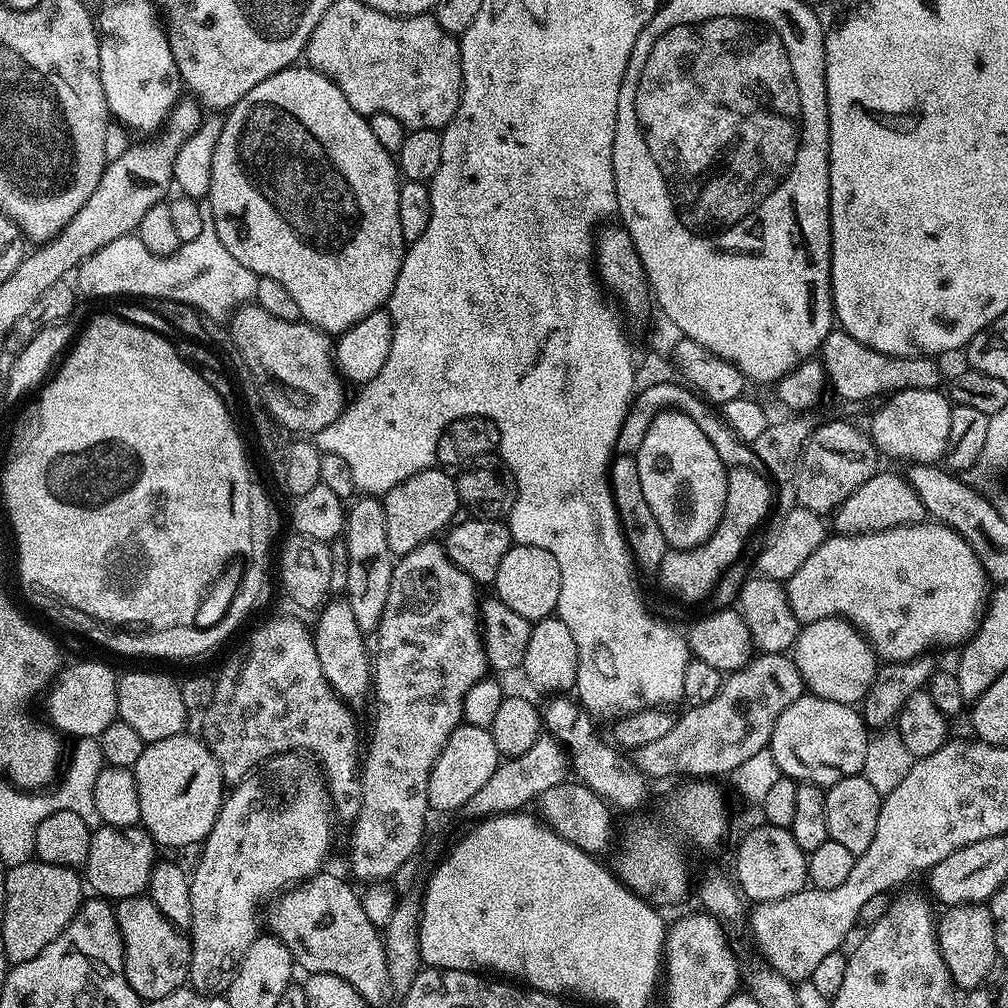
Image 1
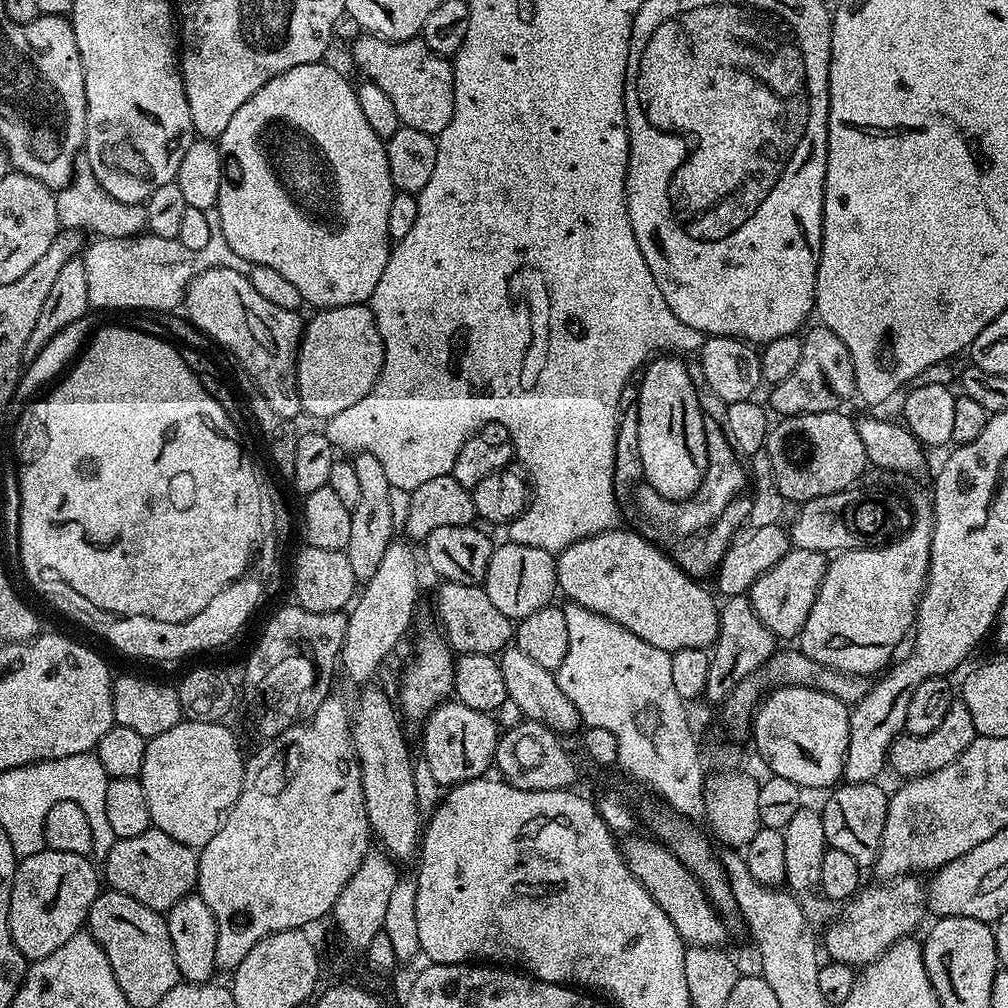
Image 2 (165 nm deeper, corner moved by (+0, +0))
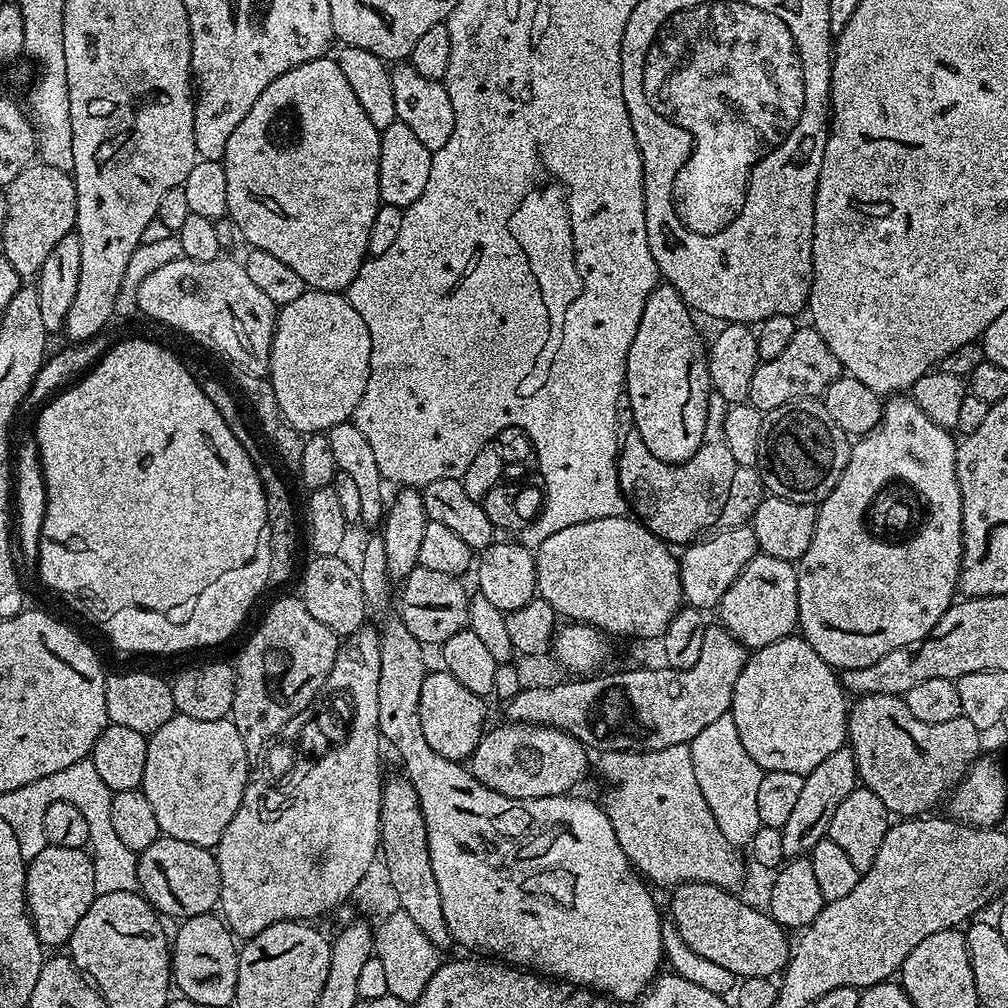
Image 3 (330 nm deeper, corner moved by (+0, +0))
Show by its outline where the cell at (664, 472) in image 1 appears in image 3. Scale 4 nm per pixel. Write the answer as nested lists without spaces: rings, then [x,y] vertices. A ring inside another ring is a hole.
[[[667,282],[657,283],[655,290],[646,298],[646,310],[642,310],[642,322],[638,322],[638,330],[634,334],[634,342],[630,342],[630,354],[626,358],[624,386],[626,389],[626,399],[633,410],[634,430],[642,438],[642,442],[646,442],[650,454],[654,454],[654,458],[662,458],[662,462],[666,462],[667,464],[681,464],[690,459],[702,442],[702,430],[706,430],[706,406],[708,405],[708,393],[710,391],[708,382],[708,353],[706,351],[706,342],[700,336],[700,330],[697,321],[694,319],[692,309],[689,308],[688,303],[678,294],[678,290],[674,290]]]

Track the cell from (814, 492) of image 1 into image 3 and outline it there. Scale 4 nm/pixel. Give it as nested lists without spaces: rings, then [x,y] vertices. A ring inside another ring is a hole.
[[[793,398],[787,404],[764,413],[756,468],[771,495],[799,504],[816,504],[838,486],[838,478],[842,478],[842,470],[846,470],[851,453],[848,433],[834,422],[819,399]]]

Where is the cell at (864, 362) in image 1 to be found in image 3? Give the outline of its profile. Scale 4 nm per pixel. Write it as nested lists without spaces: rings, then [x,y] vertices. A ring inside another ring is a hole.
[[[800,326],[797,327],[794,338],[790,338],[790,346],[786,346],[786,350],[778,354],[778,358],[765,360],[756,367],[754,378],[750,378],[747,403],[766,413],[787,404],[793,398],[820,398],[841,374],[838,358],[834,358],[822,334],[818,334],[811,326]]]

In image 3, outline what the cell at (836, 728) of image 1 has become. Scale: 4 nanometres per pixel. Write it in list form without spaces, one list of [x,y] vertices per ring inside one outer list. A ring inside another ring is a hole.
[[[793,634],[755,649],[749,655],[742,674],[738,674],[738,682],[734,682],[730,714],[734,718],[734,726],[738,726],[738,738],[742,738],[742,746],[746,746],[746,754],[750,754],[760,768],[765,772],[790,770],[804,776],[812,772],[818,762],[845,747],[850,704],[844,699],[846,693],[837,669],[826,663],[818,650],[806,643],[803,635]]]

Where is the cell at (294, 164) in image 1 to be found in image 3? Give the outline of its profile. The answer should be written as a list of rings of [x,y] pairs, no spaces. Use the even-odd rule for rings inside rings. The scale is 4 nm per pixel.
[[[328,59],[311,60],[274,78],[274,82],[270,82],[270,86],[266,86],[266,90],[258,94],[258,102],[250,106],[250,114],[246,114],[246,118],[238,122],[234,134],[230,134],[230,142],[226,142],[226,154],[222,163],[226,174],[227,215],[235,225],[235,231],[241,237],[244,235],[252,248],[266,250],[266,254],[274,254],[274,258],[286,262],[286,266],[292,267],[309,289],[343,293],[350,286],[350,282],[354,282],[358,270],[368,256],[370,226],[374,226],[374,214],[378,214],[382,203],[378,186],[381,129],[376,128],[366,115],[366,110],[362,110],[354,90],[350,90],[350,82],[346,82],[346,74],[342,74],[339,63],[335,59]]]

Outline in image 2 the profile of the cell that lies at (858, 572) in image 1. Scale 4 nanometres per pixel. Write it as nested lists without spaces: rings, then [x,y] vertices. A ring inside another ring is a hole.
[[[793,547],[769,572],[761,575],[758,582],[754,582],[750,593],[752,608],[760,621],[781,641],[791,636],[792,639],[799,637],[824,581],[825,567],[825,553]]]

